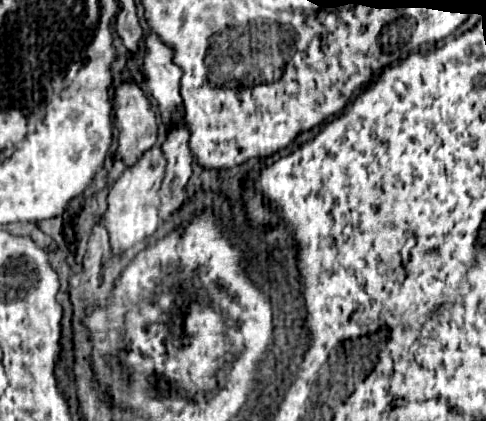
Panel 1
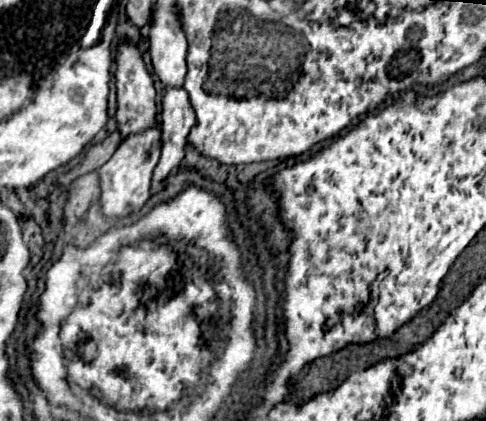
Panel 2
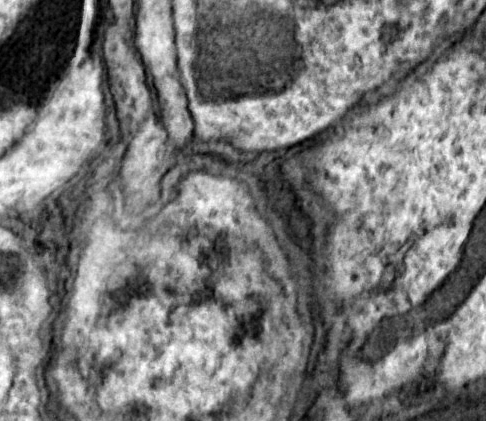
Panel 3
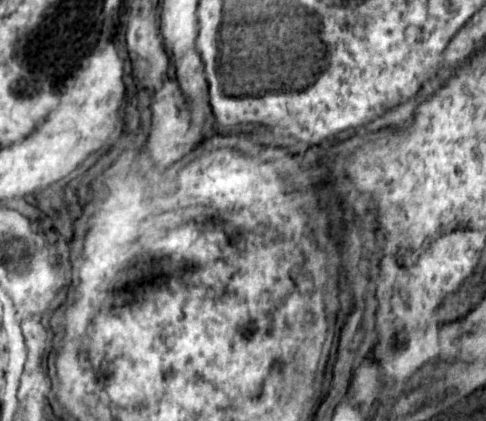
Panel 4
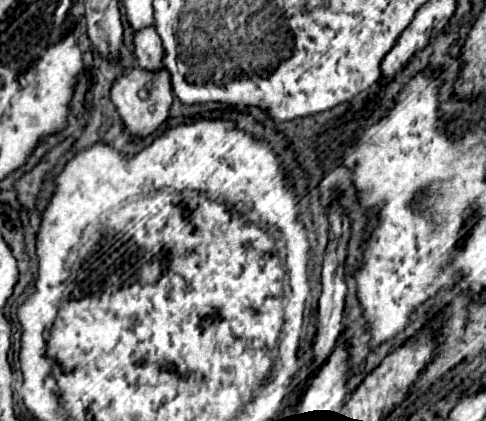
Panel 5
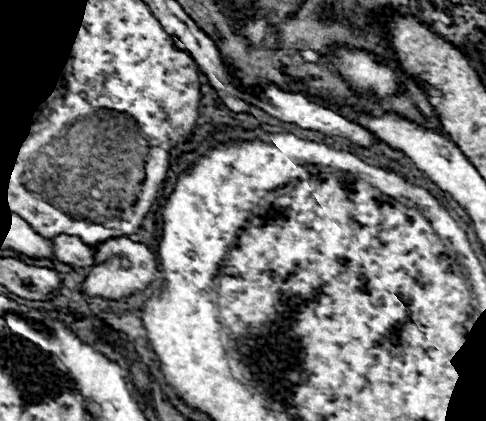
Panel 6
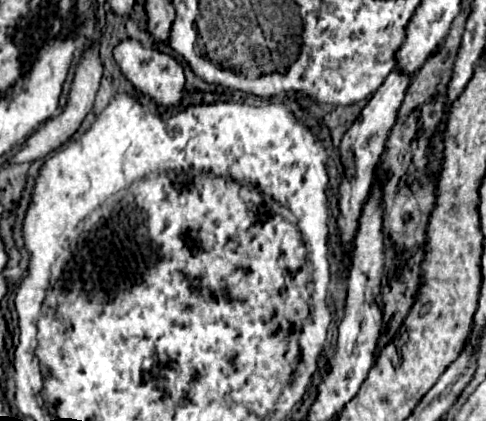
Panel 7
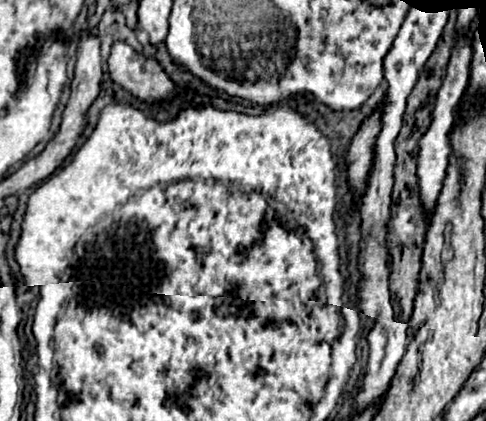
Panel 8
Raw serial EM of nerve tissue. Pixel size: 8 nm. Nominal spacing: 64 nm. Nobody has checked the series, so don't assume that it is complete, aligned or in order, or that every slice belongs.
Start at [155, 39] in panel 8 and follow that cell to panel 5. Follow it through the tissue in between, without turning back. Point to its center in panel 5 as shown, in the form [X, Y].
[150, 53]

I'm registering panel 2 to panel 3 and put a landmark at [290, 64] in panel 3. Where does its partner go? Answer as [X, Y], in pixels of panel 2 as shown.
[296, 77]

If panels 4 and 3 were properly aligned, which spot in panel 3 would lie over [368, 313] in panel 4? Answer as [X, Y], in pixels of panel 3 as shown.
[355, 312]

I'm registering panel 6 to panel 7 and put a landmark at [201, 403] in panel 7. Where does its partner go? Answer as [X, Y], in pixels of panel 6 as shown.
[426, 300]

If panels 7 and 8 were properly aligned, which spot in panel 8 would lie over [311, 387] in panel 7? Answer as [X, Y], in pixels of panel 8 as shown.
[336, 398]

